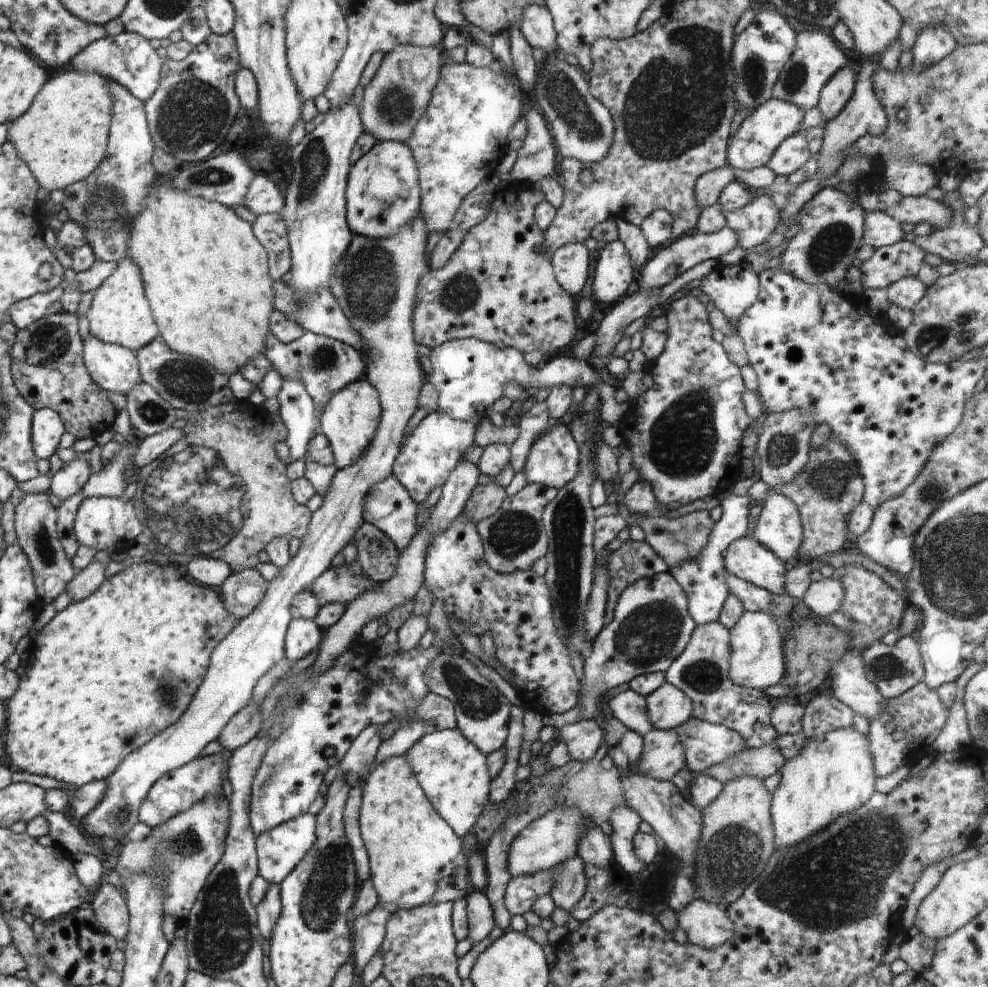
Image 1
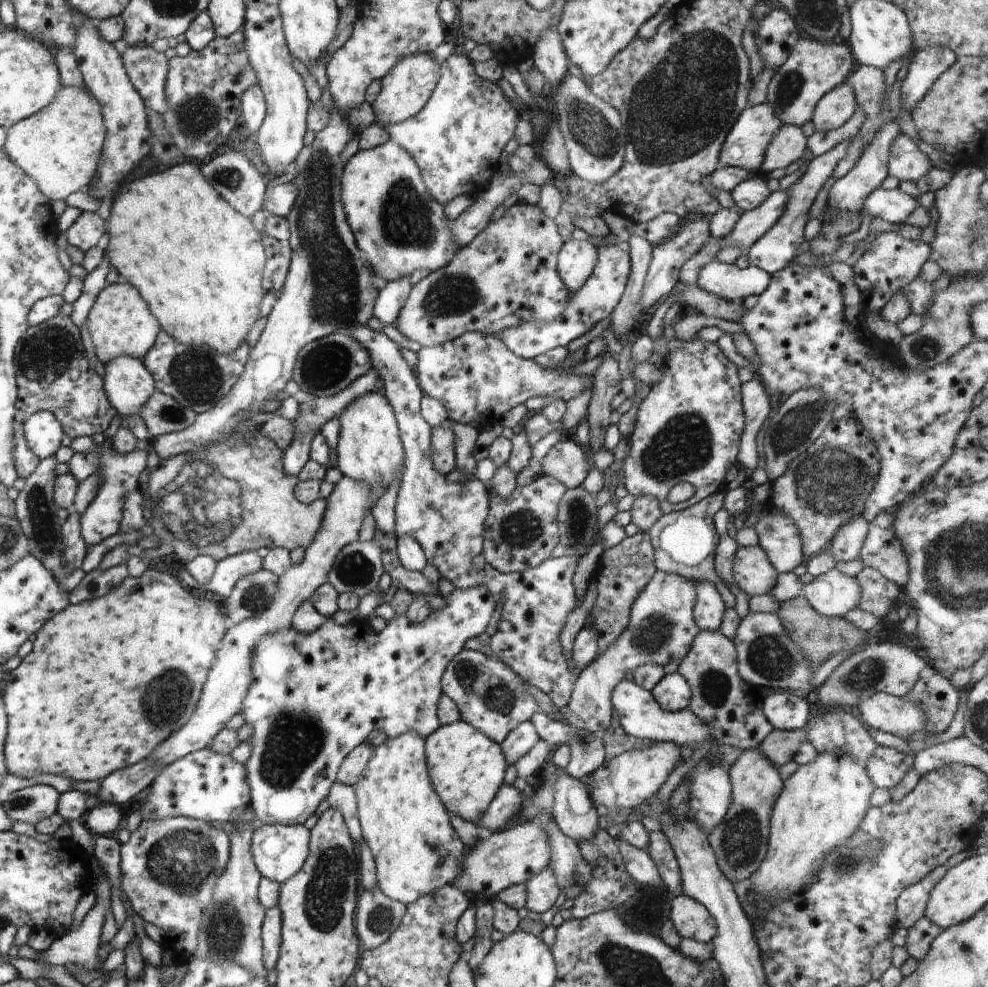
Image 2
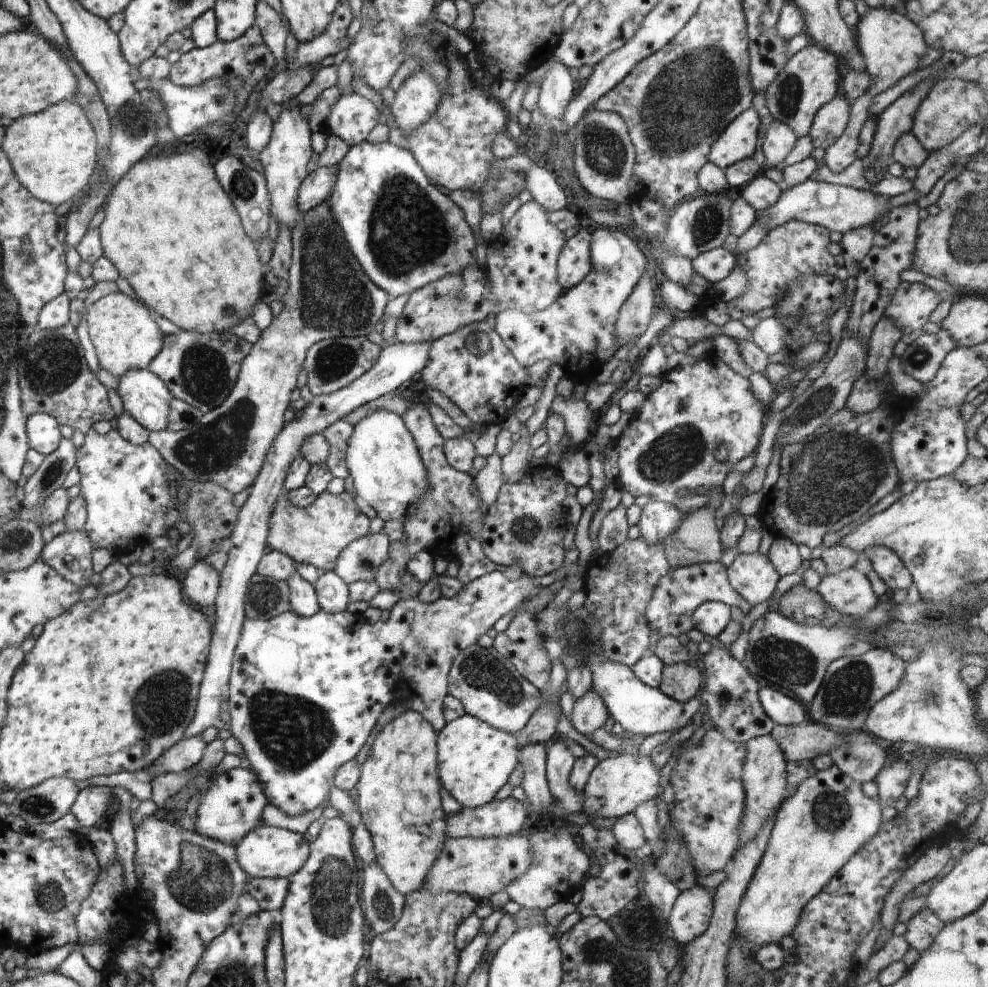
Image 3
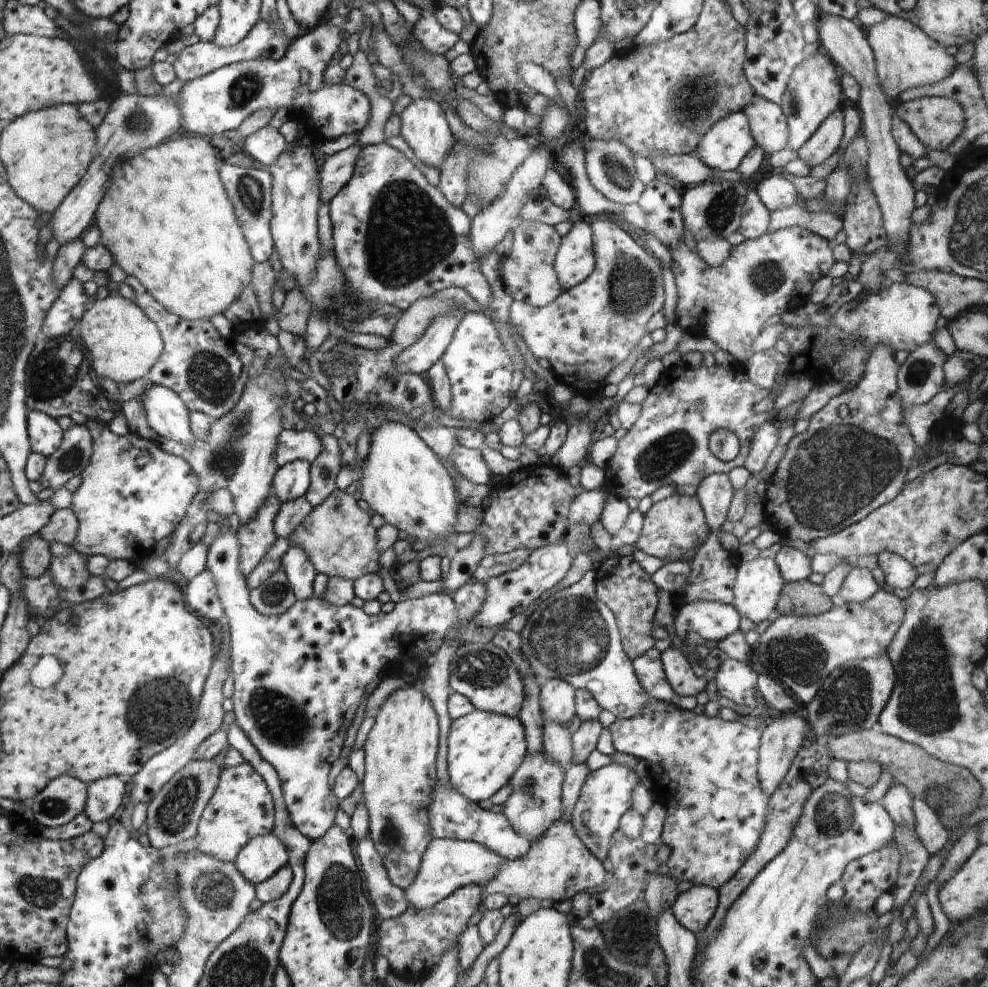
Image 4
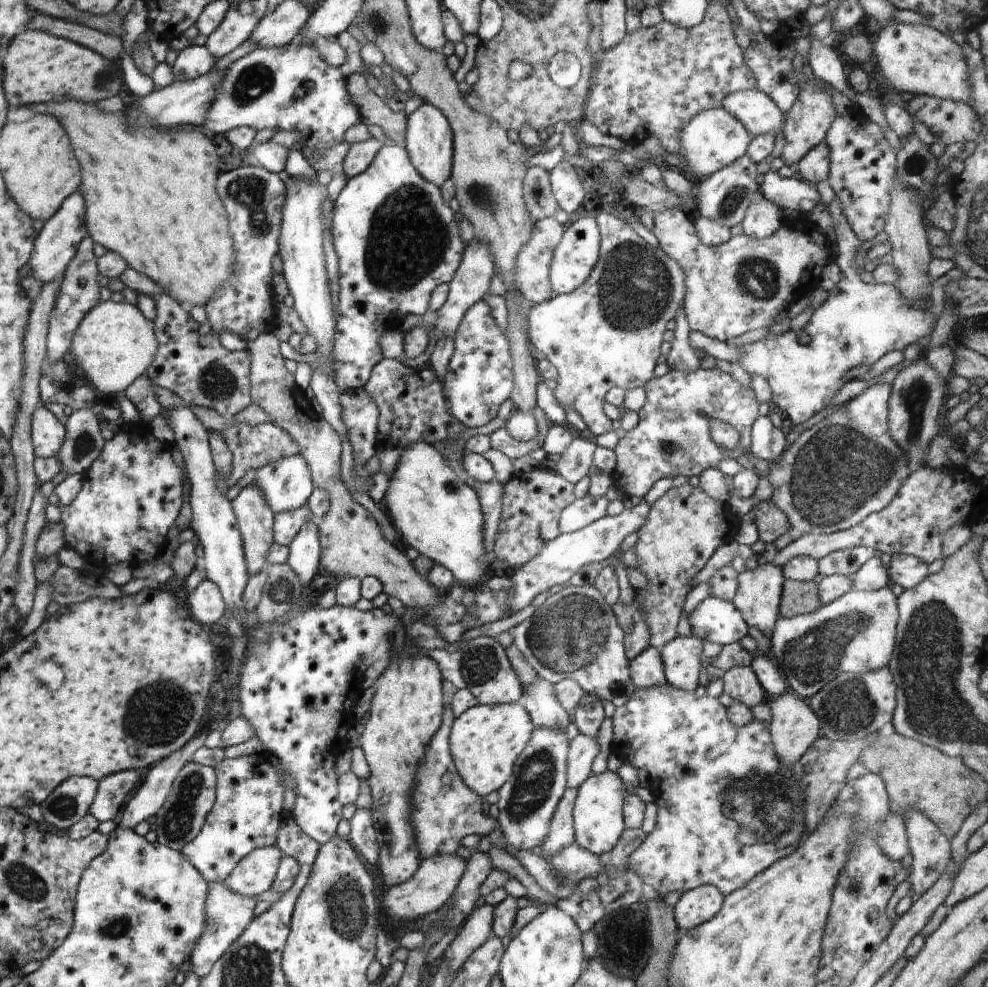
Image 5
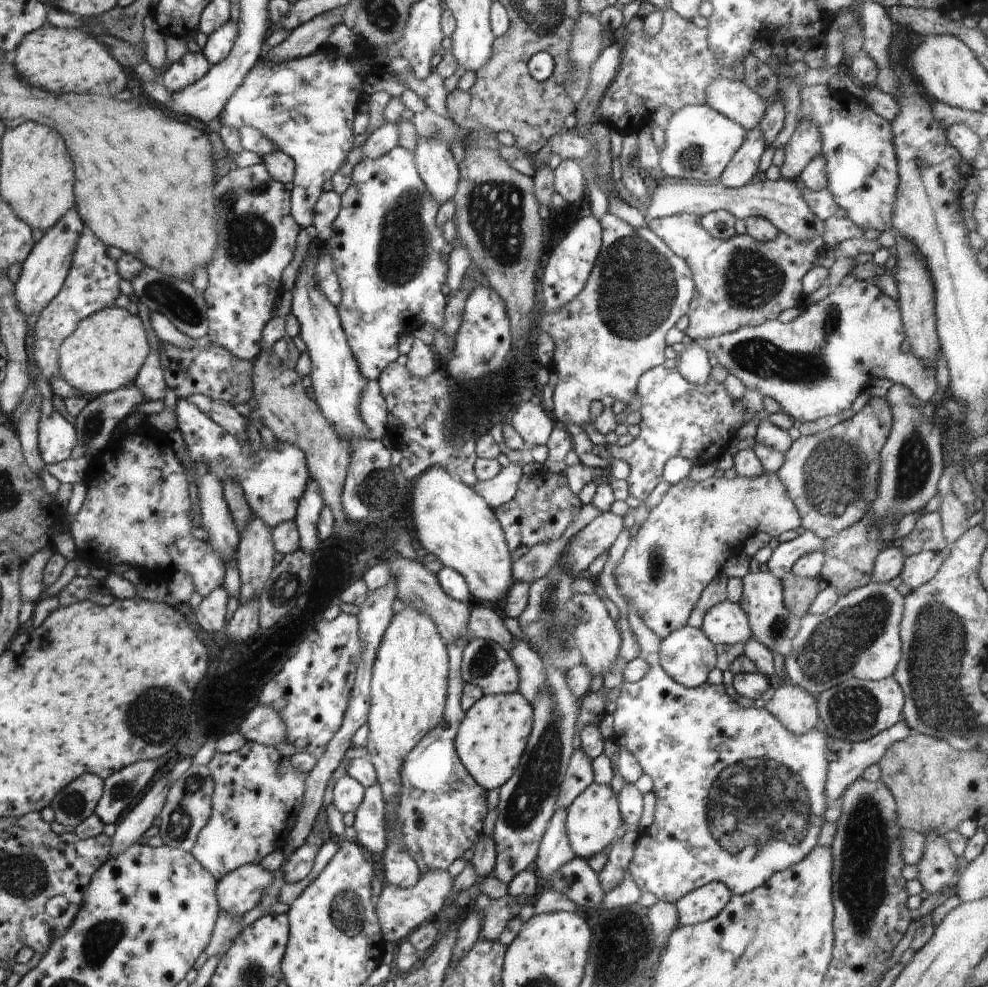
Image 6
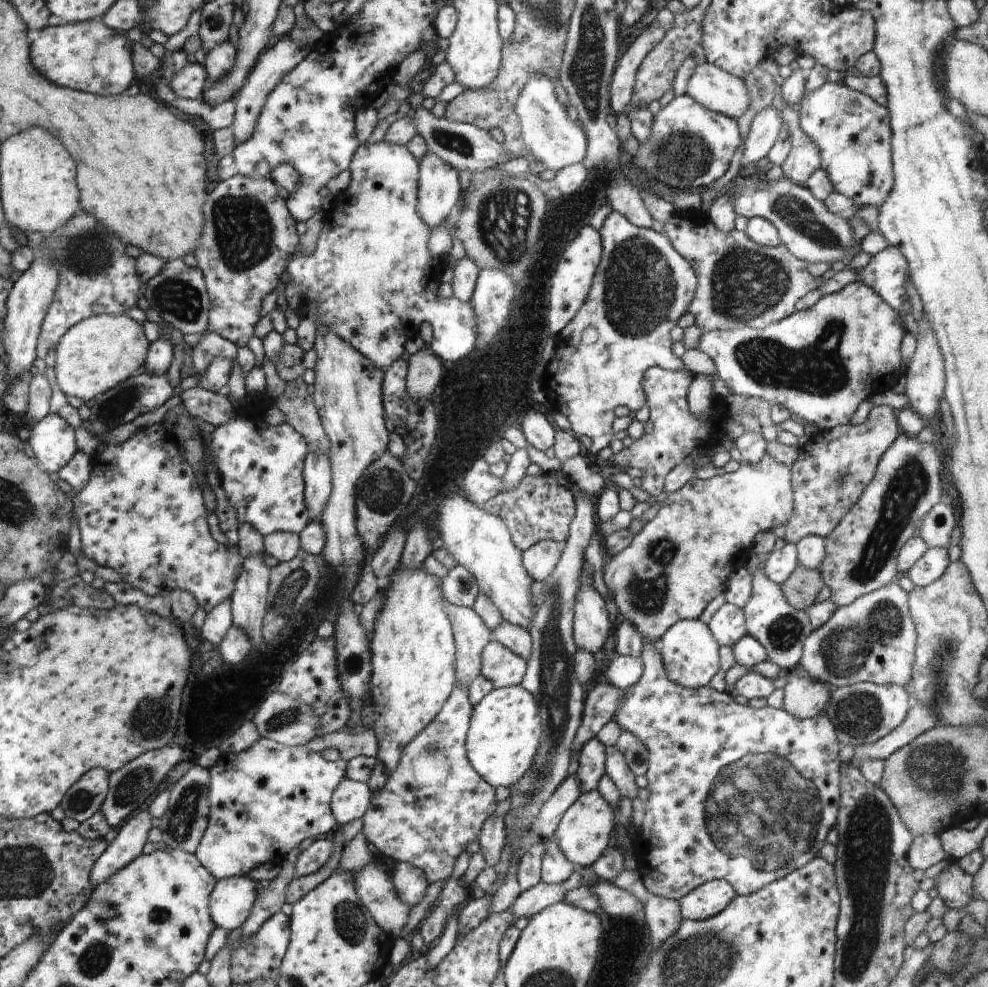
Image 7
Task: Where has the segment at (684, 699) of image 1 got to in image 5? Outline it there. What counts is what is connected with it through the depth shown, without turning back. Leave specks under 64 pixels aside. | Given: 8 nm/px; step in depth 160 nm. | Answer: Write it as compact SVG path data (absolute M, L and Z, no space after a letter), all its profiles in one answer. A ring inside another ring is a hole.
M678 635L659 649L668 684L689 693L695 692L699 687L698 674L701 670L702 649L702 641L694 635Z

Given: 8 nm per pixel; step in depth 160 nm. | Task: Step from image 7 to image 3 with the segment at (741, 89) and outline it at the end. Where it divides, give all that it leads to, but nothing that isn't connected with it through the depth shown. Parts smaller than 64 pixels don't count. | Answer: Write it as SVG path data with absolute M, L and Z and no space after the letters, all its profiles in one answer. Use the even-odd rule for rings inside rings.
M773 119L765 130L763 152L765 162L763 168L781 168L784 158L794 148L797 137L794 132L778 120Z

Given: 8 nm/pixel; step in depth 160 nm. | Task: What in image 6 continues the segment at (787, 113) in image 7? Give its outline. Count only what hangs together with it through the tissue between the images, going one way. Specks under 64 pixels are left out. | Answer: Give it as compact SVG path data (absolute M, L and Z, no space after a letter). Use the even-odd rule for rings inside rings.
M802 119L783 149L786 159L780 168L781 178L793 182L800 177L810 160L822 152L822 138L818 126L814 126L810 120Z

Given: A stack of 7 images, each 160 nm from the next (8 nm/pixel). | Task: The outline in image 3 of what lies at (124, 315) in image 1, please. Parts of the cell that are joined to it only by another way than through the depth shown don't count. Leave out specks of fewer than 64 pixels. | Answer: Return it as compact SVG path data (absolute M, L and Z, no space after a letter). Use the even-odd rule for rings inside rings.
M122 292L94 302L86 310L86 326L99 366L116 378L126 376L126 372L147 369L164 346L162 332L153 318L153 312L148 307Z

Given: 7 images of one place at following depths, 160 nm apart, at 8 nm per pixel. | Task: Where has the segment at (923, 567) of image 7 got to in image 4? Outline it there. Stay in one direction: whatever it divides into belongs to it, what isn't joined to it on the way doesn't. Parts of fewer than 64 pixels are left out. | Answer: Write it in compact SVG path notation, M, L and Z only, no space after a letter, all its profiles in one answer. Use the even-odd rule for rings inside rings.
M884 551L877 554L878 564L882 569L885 581L892 588L911 589L918 577L916 569L899 554Z

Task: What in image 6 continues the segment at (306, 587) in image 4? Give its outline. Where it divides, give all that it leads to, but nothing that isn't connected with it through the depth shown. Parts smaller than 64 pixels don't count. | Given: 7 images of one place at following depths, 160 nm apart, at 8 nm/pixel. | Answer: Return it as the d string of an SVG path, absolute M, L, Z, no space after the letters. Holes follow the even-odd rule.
M310 478L306 482L306 489L300 498L296 520L294 520L300 536L300 549L304 552L313 554L321 542L318 540L317 525L324 505L318 484L314 482L314 478Z

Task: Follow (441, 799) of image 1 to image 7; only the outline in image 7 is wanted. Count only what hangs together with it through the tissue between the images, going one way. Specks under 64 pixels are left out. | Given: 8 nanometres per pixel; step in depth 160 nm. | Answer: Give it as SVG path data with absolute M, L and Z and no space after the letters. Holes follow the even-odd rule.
M521 684L492 689L473 706L466 750L472 768L495 789L518 784L534 766L542 742L542 720L534 696Z

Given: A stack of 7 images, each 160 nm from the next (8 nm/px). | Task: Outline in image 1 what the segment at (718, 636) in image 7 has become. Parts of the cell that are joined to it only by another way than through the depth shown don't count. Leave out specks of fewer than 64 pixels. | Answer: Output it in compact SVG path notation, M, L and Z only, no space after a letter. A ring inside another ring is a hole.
M730 492L730 496L722 500L720 505L723 508L723 514L720 520L714 523L710 536L692 554L691 559L683 560L679 565L669 568L671 575L684 589L688 612L697 625L719 620L723 604L731 593L726 584L727 570L723 556L731 542L745 536L748 530L748 514L753 503L748 495L739 497Z

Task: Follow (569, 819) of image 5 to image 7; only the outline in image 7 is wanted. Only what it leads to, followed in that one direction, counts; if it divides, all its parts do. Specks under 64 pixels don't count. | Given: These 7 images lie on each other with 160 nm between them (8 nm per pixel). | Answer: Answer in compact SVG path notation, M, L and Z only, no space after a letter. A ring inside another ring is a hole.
M554 837L541 842L546 848L542 856L541 881L546 884L560 884L568 880L576 867L562 854Z

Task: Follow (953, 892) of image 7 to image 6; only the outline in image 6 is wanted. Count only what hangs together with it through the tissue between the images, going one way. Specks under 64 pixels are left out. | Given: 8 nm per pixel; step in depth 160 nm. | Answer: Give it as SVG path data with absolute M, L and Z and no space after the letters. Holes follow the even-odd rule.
M928 832L924 837L926 846L924 856L918 862L917 879L928 894L942 894L944 888L958 881L958 858L948 848L944 835Z

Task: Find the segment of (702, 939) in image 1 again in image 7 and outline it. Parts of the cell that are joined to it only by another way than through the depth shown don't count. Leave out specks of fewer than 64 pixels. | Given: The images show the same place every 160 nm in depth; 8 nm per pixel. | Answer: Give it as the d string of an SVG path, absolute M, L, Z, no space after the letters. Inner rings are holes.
M724 879L705 882L681 898L681 915L690 920L712 918L720 914L736 895L730 882Z

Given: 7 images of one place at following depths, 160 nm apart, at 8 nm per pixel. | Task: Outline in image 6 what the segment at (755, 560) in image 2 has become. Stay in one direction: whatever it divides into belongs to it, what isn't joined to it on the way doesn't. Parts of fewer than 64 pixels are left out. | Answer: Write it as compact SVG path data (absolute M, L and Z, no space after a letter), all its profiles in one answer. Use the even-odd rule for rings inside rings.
M765 568L757 572L749 572L742 580L742 598L738 603L742 611L748 616L749 626L753 638L760 642L772 653L777 652L780 656L788 656L792 650L794 636L798 636L802 617L794 616L788 612L784 604L783 584L781 579L776 578L772 572Z

